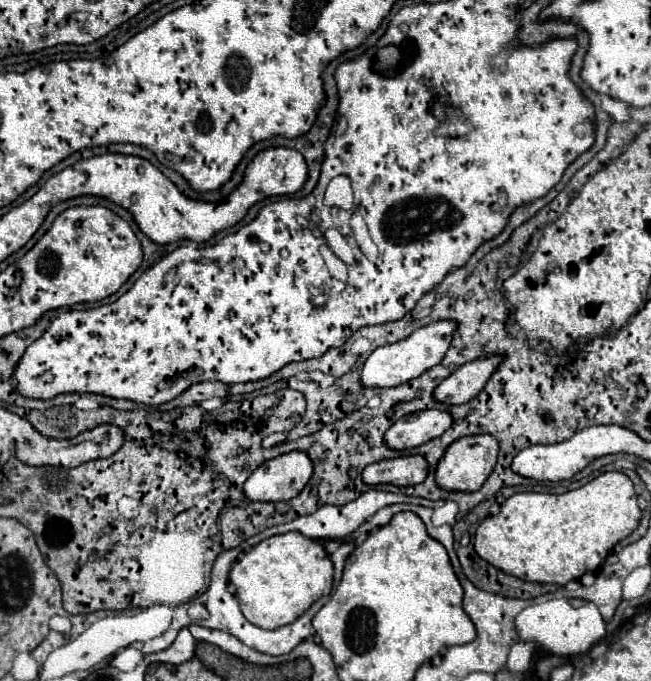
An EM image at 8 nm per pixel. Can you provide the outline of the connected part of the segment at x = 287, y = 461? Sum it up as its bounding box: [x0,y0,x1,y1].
[244,452,312,502]

